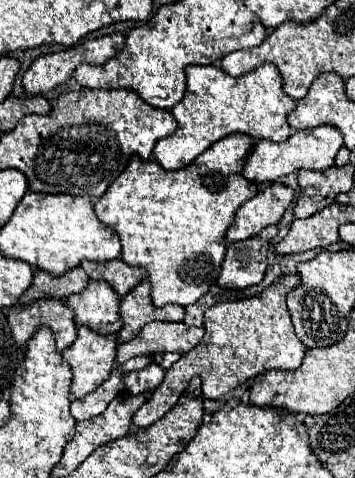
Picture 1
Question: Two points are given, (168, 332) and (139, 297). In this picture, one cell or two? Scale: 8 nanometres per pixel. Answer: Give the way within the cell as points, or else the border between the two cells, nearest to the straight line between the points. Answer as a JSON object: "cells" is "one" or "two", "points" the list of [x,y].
{"cells":"two","points":[[118,344],[131,341],[149,323],[183,322]]}

